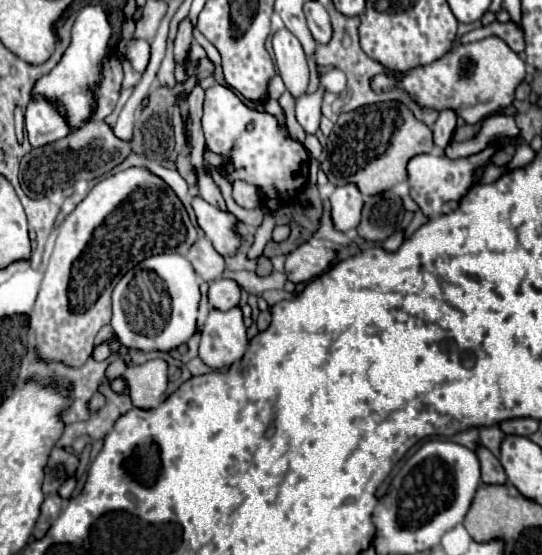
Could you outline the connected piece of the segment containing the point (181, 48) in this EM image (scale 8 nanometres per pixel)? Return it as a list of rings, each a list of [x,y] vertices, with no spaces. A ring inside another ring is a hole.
[[[183,19],[179,23],[179,31],[177,31],[177,37],[175,37],[175,59],[177,61],[187,61],[187,51],[189,51],[189,45],[193,41],[191,31],[193,31],[191,21]]]

